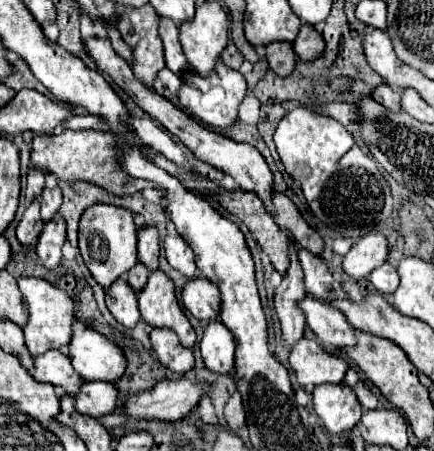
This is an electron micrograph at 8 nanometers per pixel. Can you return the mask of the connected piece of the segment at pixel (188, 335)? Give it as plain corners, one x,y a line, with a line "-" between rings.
151,271
147,285
139,291
139,311
153,327
171,327
185,347
195,345
195,331
175,297
175,283
163,271

